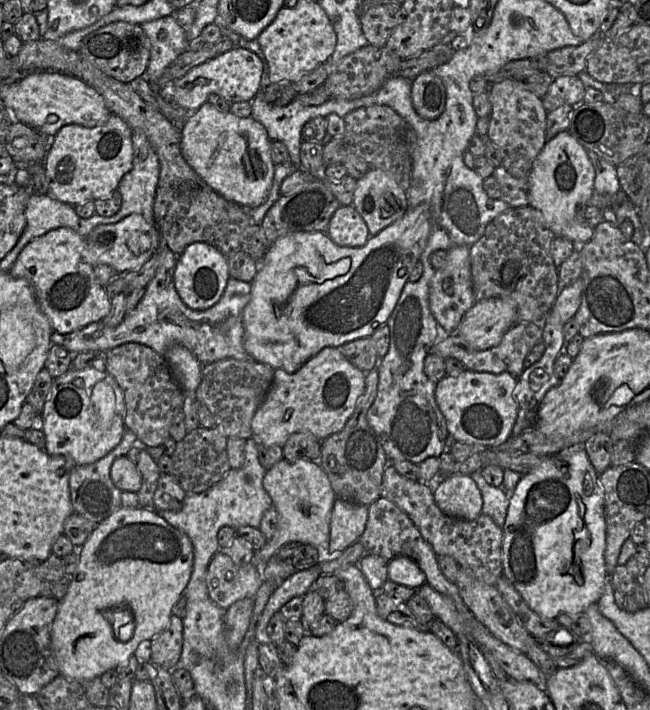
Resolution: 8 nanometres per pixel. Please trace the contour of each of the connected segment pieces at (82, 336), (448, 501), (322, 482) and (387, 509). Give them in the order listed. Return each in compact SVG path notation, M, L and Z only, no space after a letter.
M159 235L159 246L156 251L158 267L154 278L145 288L144 296L136 308L126 313L123 321L116 327L109 327L103 321L95 322L86 327L68 334L53 332L51 341L60 345L72 354L87 352L90 350L110 351L113 348L125 343L139 343L150 347L159 355L164 356L167 350L175 344L186 347L203 364L210 364L219 360L232 358L240 361L250 359L243 346L244 326L242 314L245 306L251 298L252 285L248 282L229 278L221 299L211 308L204 311L196 311L188 308L179 297L174 285L174 272L178 256L174 254L161 240Z
M451 475L433 491L433 496L440 510L451 517L474 520L482 513L481 491L470 475Z
M285 459L277 462L266 470L263 478L263 487L272 499L273 506L278 512L279 525L276 534L268 540L262 549L256 549L251 563L257 568L262 576L268 561L275 556L277 551L289 542L299 542L311 545L318 550L319 561L328 561L338 558L342 552L329 553L330 521L334 502L337 498L330 480L318 461L296 460L289 462Z
M380 497L368 506L367 524L358 541L364 547L364 555L378 555L388 562L398 556L411 558L424 572L426 584L450 598L458 611L464 612L467 609L459 595L456 584L449 581L441 572L438 565L438 556L431 545L422 537L420 531L409 516L390 500Z

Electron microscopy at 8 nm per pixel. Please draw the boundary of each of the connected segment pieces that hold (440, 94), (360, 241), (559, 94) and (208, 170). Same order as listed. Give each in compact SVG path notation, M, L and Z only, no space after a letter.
M428 70L411 80L411 100L416 113L427 120L437 119L446 104L445 86L442 80Z
M352 205L335 211L327 234L336 245L349 248L362 247L371 237L367 224Z
M578 76L556 77L542 99L543 106L550 112L562 105L581 105L586 88Z
M206 102L196 111L188 113L180 133L184 159L215 192L247 209L254 209L266 200L272 186L275 164L271 158L271 140L260 123L251 117L240 118L229 112L221 112Z

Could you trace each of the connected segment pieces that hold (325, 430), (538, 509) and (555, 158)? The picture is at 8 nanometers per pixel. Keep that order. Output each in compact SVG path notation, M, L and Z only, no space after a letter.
M333 347L322 349L293 373L274 369L272 385L251 421L252 439L258 445L280 447L285 444L290 435L296 432L308 432L319 441L326 439L345 427L357 402L365 392L365 380L366 373L347 360L338 348Z
M573 445L549 455L533 470L522 475L515 489L509 493L502 530L503 575L533 611L542 617L555 619L560 614L582 614L589 605L598 603L609 578L604 558L604 491L599 483L599 474L582 445Z
M562 131L548 140L534 160L528 180L529 205L542 214L547 226L555 236L564 237L575 245L584 244L592 238L594 228L583 218L579 217L579 210L587 206L588 201L594 192L596 192L594 187L595 168L588 157L586 149L573 135L567 131Z

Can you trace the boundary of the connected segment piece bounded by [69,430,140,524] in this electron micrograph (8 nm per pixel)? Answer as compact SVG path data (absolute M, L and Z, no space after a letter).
M125 430L121 442L106 456L94 463L78 465L73 468L69 478L73 514L82 516L95 524L99 524L121 507L122 491L111 480L111 466L115 459L126 456L133 447L139 448L139 445L136 435L130 430Z

